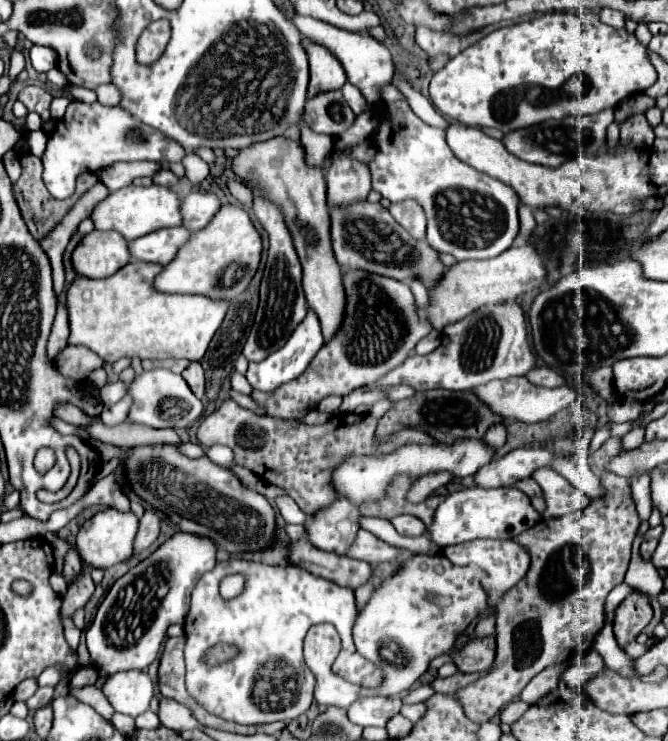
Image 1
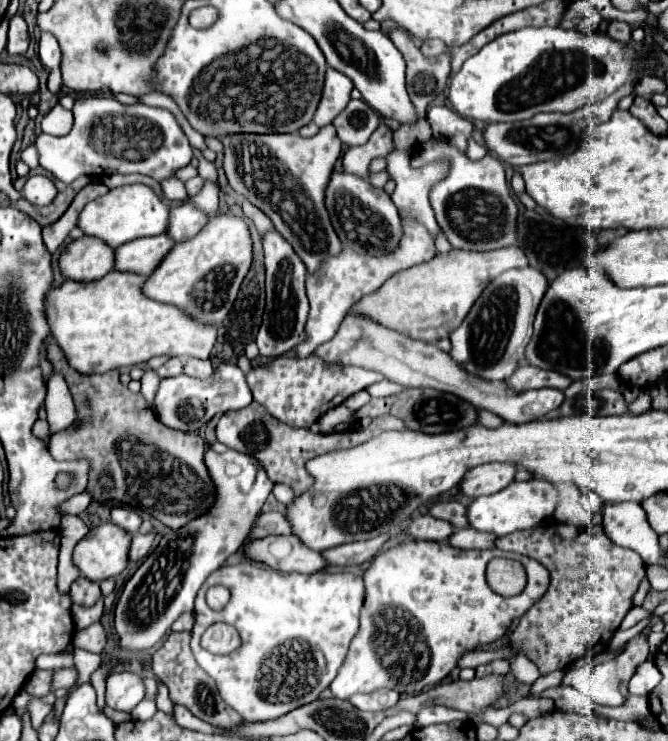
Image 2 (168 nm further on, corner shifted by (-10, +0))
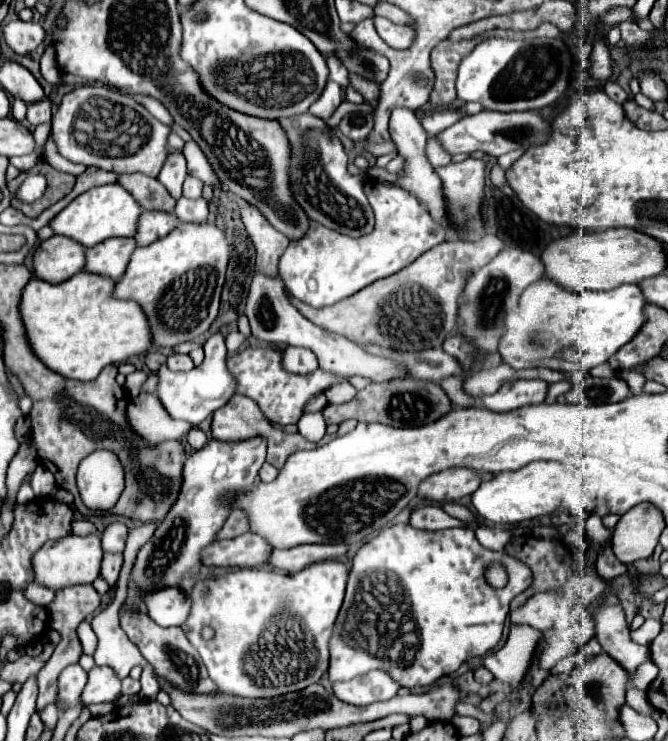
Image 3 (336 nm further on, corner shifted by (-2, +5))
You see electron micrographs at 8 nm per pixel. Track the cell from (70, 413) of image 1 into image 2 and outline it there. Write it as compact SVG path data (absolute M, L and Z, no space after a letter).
M52 374L48 382L48 394L44 406L48 412L50 434L68 428L76 420L76 406L72 402L72 394L60 374Z

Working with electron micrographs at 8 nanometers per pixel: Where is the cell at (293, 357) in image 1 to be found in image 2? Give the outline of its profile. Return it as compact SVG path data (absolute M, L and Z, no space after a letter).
M400 218L400 222L402 222L404 232L402 232L402 242L400 242L398 250L392 250L390 254L382 254L382 256L370 256L370 254L354 254L354 250L346 250L346 246L344 246L342 254L338 254L334 258L326 258L326 262L322 262L322 274L306 276L306 294L310 300L310 316L308 316L308 324L306 324L308 340L304 344L296 346L296 352L300 358L310 356L318 344L330 340L336 334L348 308L352 304L356 304L362 296L376 292L394 274L408 270L416 264L428 262L436 256L436 246L434 246L432 236L418 220Z

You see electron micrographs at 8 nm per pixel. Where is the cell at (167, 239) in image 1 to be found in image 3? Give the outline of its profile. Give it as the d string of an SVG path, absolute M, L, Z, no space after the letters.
M118 237L102 241L86 249L86 269L90 273L120 279L126 273L126 265L134 249L136 249L134 237Z

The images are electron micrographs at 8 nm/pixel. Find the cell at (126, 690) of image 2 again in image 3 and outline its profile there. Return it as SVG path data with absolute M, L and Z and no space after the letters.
M92 667L88 671L88 683L82 691L82 703L112 703L122 695L122 681L110 667Z

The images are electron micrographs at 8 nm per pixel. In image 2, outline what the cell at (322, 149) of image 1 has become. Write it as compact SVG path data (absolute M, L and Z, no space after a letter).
M328 68L322 100L320 100L320 106L314 114L314 122L320 128L330 124L340 114L340 110L346 108L346 102L350 102L352 88L354 88L354 84L350 82L350 78L346 78L344 74L340 74L334 68Z

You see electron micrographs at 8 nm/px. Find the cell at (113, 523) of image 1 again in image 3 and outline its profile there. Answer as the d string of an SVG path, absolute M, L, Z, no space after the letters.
M98 533L80 537L80 535L66 535L58 541L48 541L42 545L38 553L34 553L34 573L36 581L58 591L68 585L82 585L92 583L100 575L102 565L102 539Z

